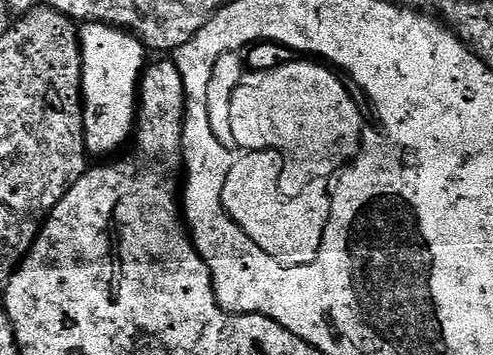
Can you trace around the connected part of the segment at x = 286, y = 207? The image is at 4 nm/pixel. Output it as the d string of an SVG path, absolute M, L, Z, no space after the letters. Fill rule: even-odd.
M252 150L238 155L233 161L231 172L228 173L227 182L223 188L224 208L231 216L233 222L239 224L244 234L248 236L249 239L253 240L255 244L259 245L259 248L263 249L263 252L267 252L272 259L277 260L281 266L302 266L303 264L311 264L311 260L315 260L319 256L319 248L323 244L323 232L327 228L327 220L329 219L331 204L333 203L331 186L328 181L313 183L310 187L306 188L306 191L303 192L302 195L295 196L294 199L286 199L283 194L281 194L279 188L279 178L282 169L283 159L281 155L274 150Z

